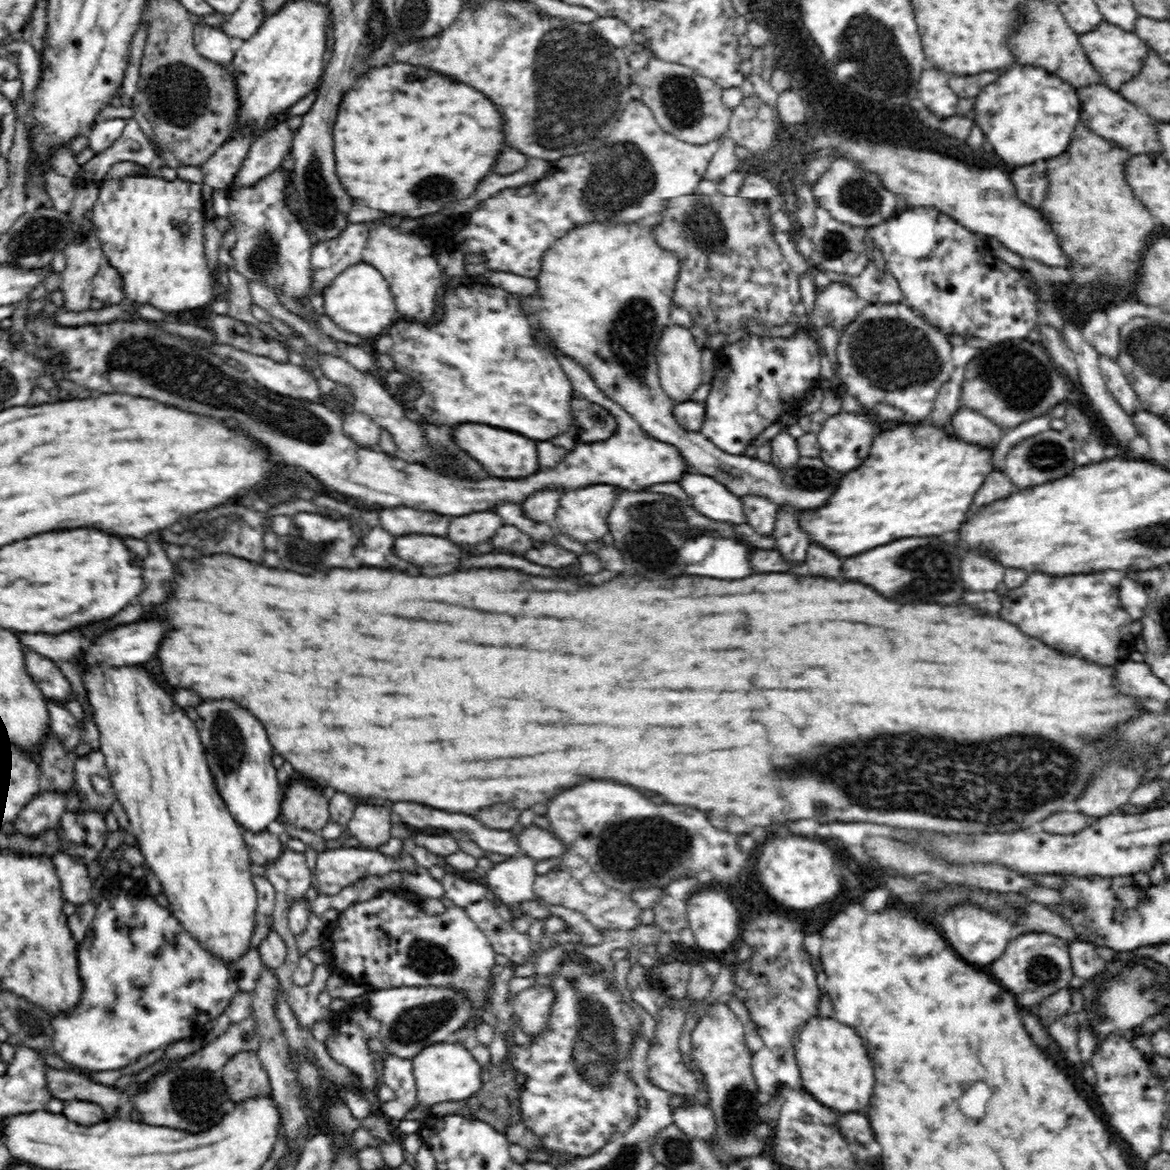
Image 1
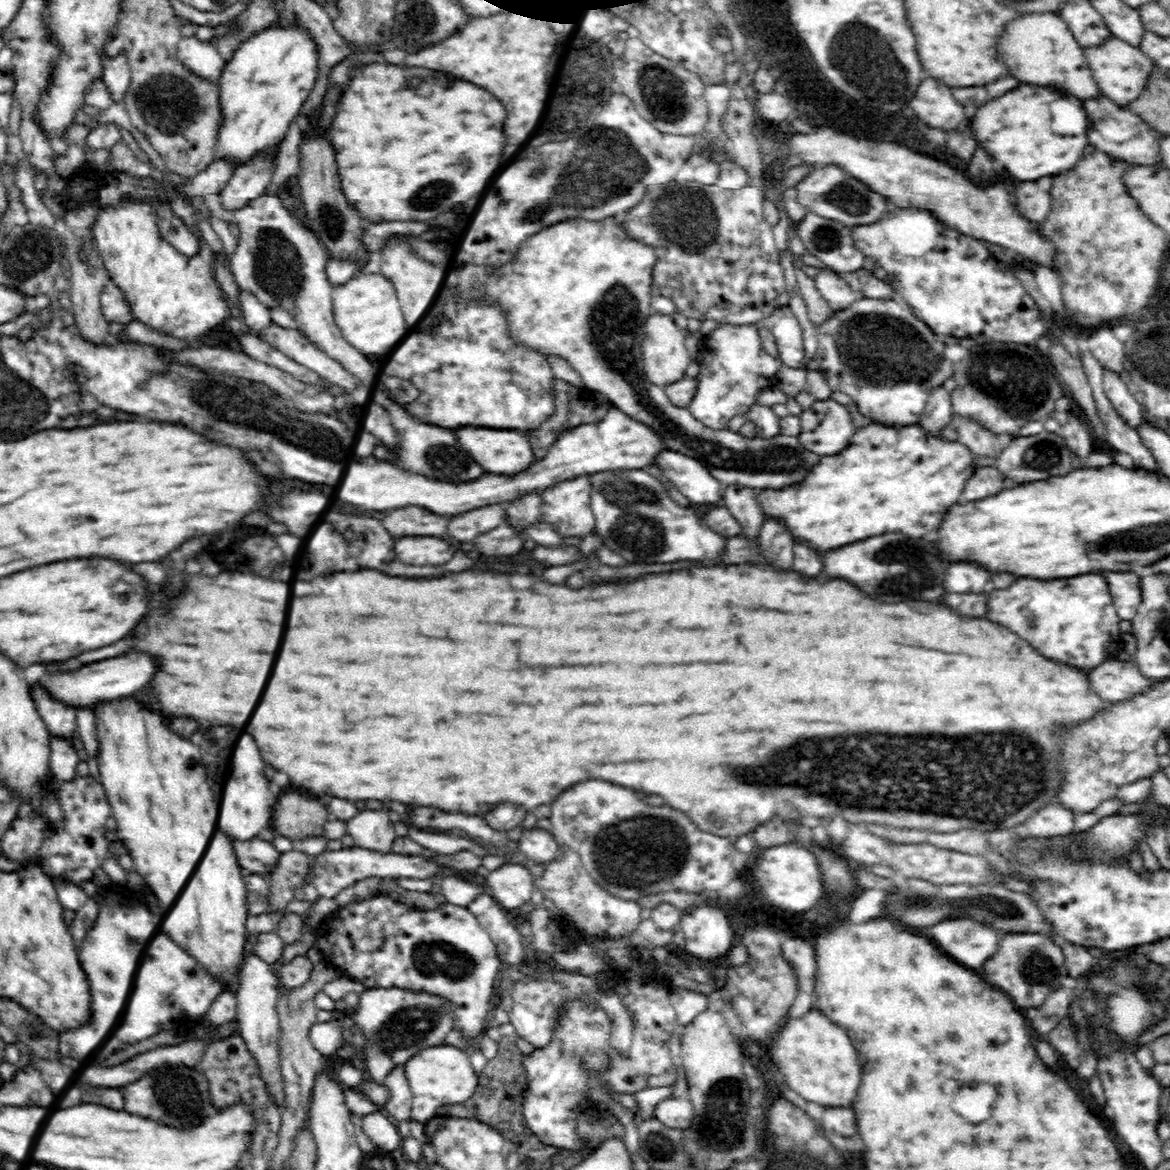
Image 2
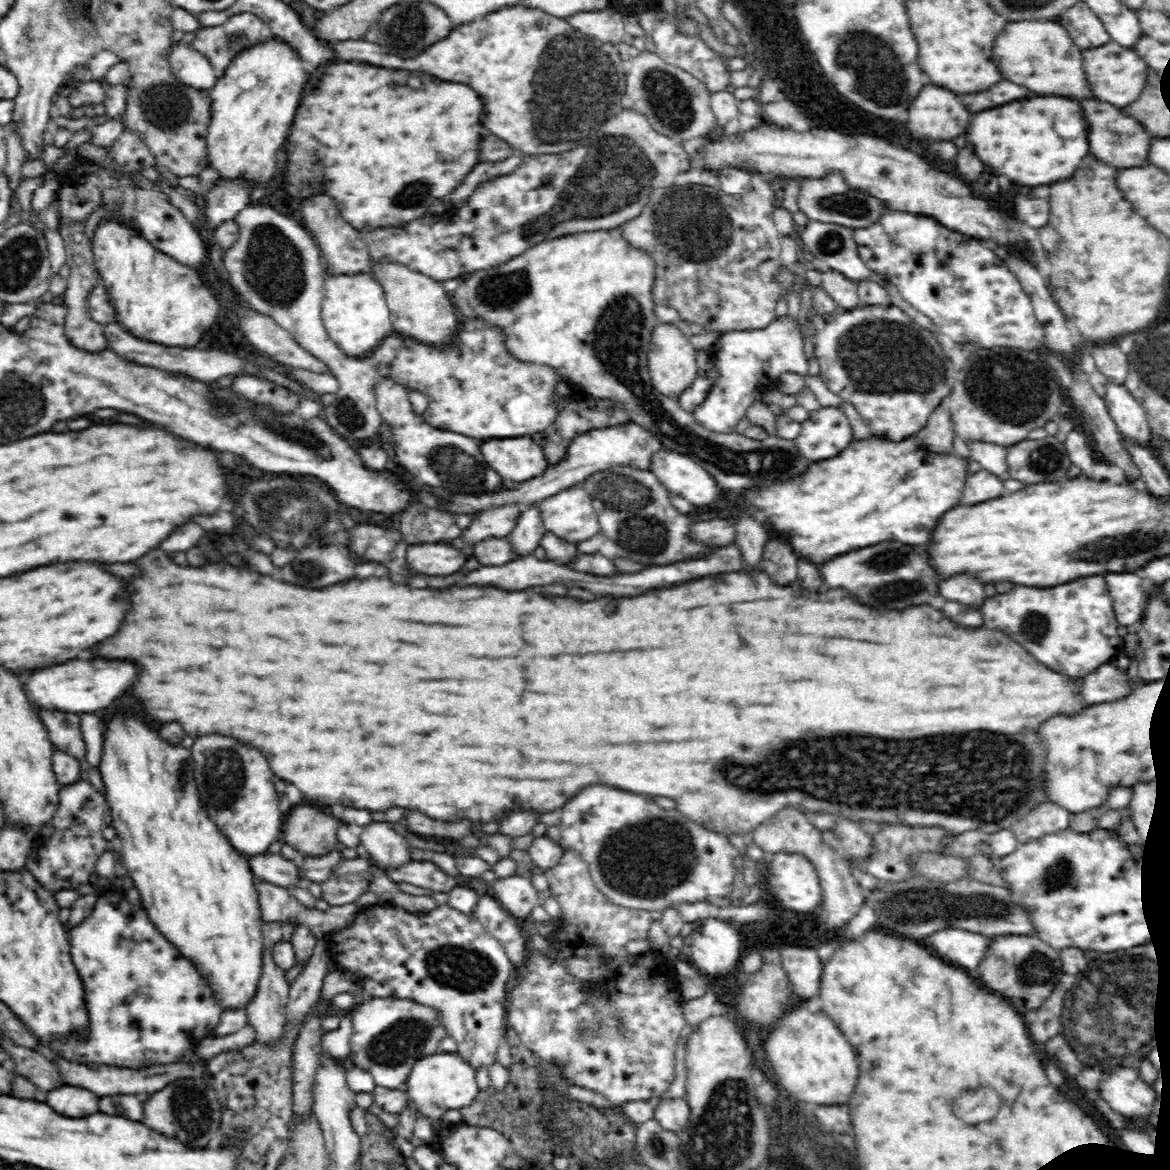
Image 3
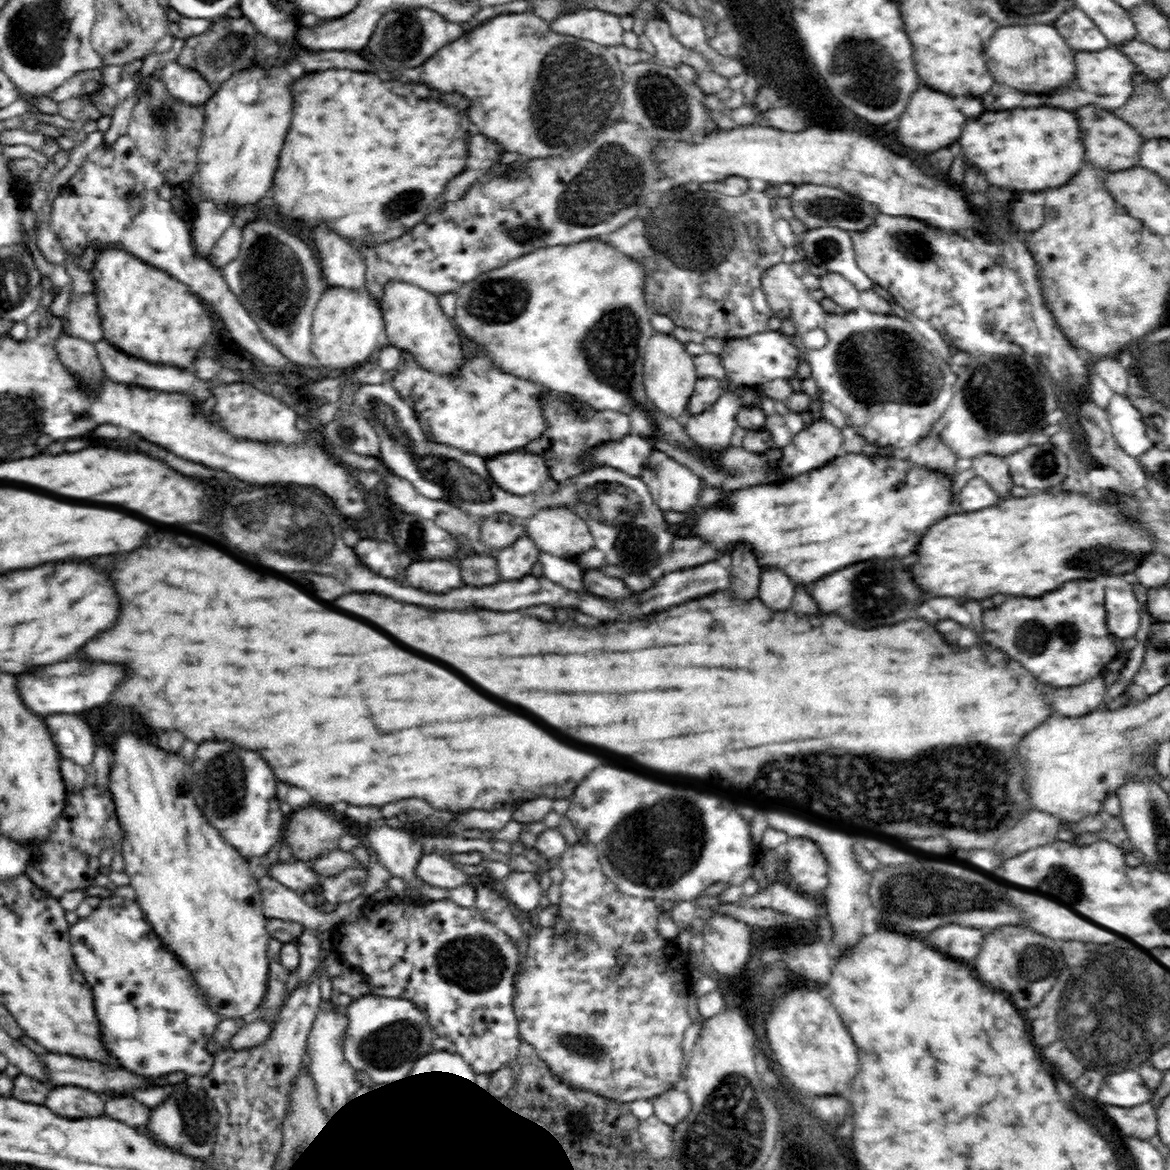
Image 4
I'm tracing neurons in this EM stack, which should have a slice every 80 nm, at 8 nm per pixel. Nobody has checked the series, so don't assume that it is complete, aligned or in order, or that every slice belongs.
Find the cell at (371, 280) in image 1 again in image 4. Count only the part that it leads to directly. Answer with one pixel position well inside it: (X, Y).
(349, 328)

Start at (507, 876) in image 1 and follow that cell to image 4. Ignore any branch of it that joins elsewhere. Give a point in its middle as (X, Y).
(522, 888)

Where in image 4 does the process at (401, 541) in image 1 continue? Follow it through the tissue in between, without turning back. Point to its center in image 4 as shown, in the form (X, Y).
(433, 577)

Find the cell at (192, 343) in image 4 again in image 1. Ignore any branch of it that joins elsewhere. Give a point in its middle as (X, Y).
(136, 217)

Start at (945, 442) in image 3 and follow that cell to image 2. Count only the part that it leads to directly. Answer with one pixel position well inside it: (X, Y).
(938, 414)

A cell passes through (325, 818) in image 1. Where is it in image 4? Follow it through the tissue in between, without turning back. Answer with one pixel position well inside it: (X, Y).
(311, 833)

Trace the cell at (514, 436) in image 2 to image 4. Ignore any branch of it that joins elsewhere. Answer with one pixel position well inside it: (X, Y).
(519, 472)

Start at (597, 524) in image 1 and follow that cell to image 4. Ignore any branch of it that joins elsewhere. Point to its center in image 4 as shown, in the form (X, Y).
(560, 532)

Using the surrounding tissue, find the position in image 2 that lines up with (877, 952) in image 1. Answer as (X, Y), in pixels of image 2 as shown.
(867, 949)

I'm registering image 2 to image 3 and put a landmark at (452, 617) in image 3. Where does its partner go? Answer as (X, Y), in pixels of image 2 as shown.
(443, 613)

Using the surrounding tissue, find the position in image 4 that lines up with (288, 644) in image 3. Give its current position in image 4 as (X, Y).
(292, 634)

